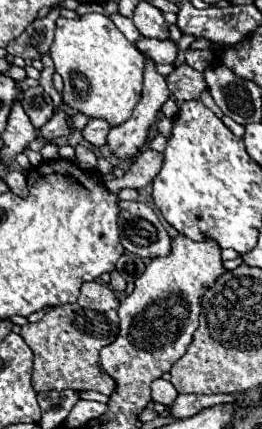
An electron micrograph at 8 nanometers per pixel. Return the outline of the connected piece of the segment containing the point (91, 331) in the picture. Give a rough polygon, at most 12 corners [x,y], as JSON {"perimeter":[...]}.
{"perimeter":[[80,287],[20,331],[36,391],[104,395],[100,349],[118,333],[118,299]]}

